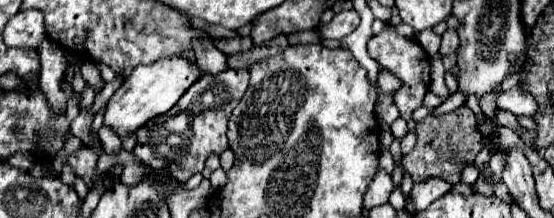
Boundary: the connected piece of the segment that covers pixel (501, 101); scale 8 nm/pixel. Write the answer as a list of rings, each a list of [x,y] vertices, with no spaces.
[[[514,86],[508,92],[498,90],[496,92],[496,104],[498,104],[498,108],[512,112],[514,116],[534,118],[536,112],[538,112],[538,104],[536,104],[534,96],[524,92],[524,90],[520,90],[520,86]]]

